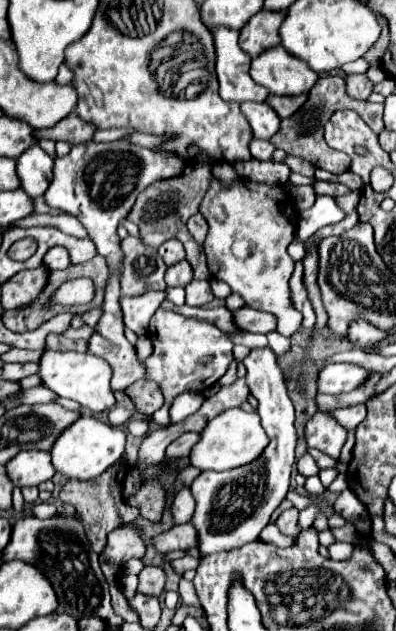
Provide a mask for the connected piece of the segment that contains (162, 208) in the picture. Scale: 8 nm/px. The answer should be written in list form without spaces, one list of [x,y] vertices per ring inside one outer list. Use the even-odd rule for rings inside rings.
[[[192,163],[186,167],[186,171],[180,177],[170,177],[170,179],[162,179],[162,181],[152,183],[150,187],[146,187],[138,195],[136,205],[132,207],[132,211],[126,217],[128,221],[132,221],[140,227],[140,239],[154,249],[158,249],[168,239],[178,239],[186,249],[186,261],[194,269],[194,279],[210,279],[210,273],[206,267],[206,257],[204,257],[202,245],[198,245],[192,239],[192,235],[186,229],[186,221],[194,213],[198,213],[200,201],[202,201],[206,189],[208,189],[208,183],[210,183],[210,173],[212,173],[210,165]]]

